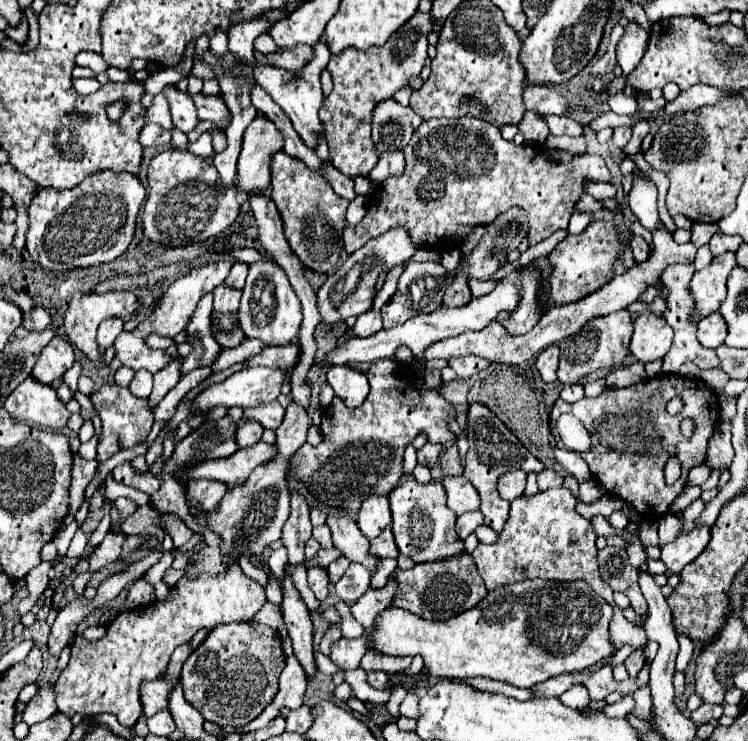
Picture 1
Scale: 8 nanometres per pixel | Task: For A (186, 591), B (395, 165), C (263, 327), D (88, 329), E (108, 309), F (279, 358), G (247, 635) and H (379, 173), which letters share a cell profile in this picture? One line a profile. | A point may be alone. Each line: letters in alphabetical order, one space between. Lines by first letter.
A
B H
C
D E
F
G

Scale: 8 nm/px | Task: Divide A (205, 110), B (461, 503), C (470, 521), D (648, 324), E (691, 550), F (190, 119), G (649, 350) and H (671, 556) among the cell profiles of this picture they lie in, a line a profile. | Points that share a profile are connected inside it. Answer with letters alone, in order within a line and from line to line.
A
B
C
D G
E H
F

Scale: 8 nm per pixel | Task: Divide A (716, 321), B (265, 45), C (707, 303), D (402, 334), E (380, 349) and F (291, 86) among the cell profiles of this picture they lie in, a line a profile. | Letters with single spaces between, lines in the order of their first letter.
A
B
C
D E
F

